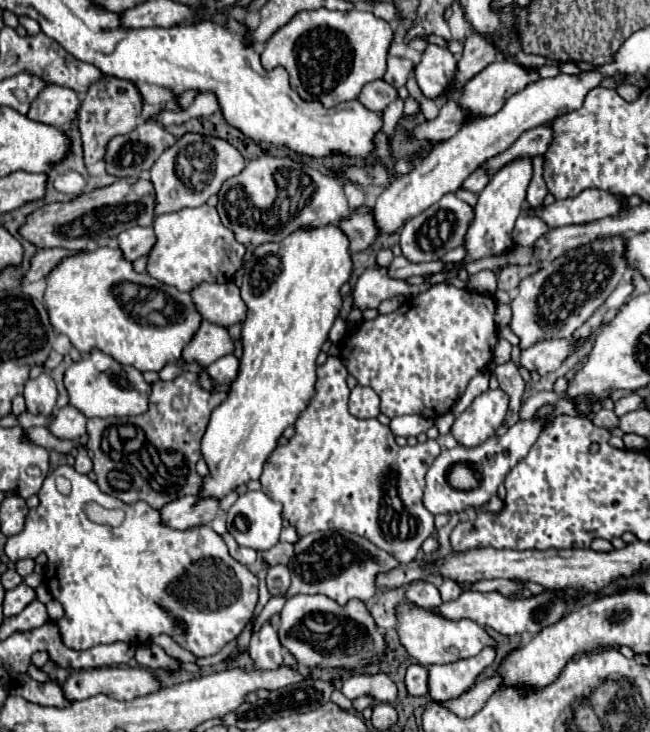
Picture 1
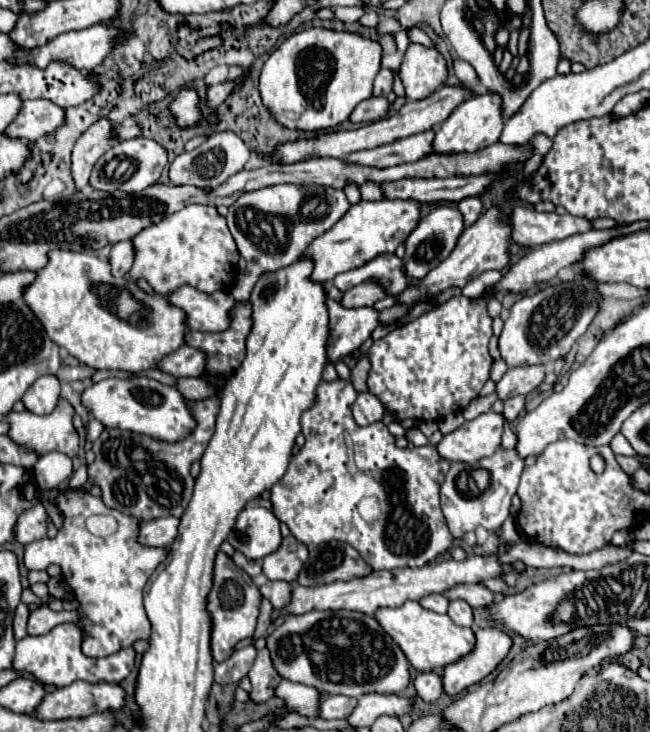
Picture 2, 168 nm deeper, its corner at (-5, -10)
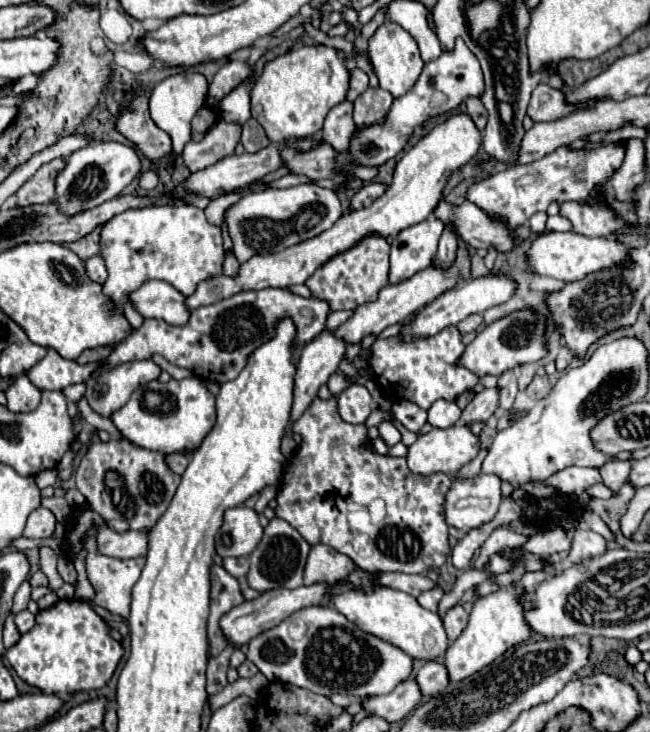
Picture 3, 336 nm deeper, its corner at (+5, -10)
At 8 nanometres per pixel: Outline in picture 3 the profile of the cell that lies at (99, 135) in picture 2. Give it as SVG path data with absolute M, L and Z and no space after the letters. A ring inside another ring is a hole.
M56 158L48 164L44 164L32 178L28 178L20 190L16 192L16 208L26 208L32 204L46 204L52 202L54 196L54 180L56 180L56 172L60 172L60 168L64 168L64 160L66 158Z

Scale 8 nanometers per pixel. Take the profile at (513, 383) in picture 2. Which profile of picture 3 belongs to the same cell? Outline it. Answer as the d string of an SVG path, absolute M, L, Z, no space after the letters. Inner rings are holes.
M486 388L480 394L476 394L474 400L462 410L460 420L466 426L472 426L474 422L482 422L484 424L494 414L496 406L498 406L498 392L496 392L496 388L490 388L490 390Z

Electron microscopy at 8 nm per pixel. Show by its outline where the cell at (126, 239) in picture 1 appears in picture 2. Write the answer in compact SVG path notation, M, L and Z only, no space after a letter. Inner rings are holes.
M124 240L124 242L118 242L112 246L110 264L112 264L112 274L116 278L122 278L130 272L132 264L134 264L134 246L130 240Z

